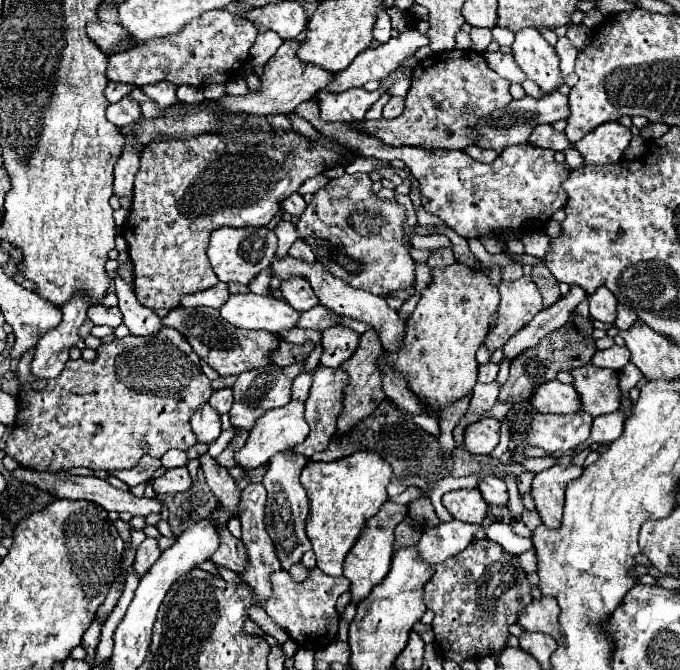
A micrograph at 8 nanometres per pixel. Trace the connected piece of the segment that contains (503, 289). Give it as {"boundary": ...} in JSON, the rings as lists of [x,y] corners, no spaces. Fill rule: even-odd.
{"boundary":[[[521,276],[519,280],[501,280],[499,292],[501,304],[497,310],[497,322],[485,338],[485,346],[491,352],[501,348],[513,334],[525,328],[537,312],[545,308],[531,276]]]}

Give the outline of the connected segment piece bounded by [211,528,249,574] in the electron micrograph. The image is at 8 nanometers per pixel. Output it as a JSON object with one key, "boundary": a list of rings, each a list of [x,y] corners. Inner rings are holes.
{"boundary":[[[227,528],[221,530],[221,546],[219,550],[211,556],[211,560],[217,566],[223,566],[227,570],[233,570],[235,574],[243,574],[245,566],[247,566],[247,554],[245,554],[245,546],[241,540],[233,538],[231,532]]]}

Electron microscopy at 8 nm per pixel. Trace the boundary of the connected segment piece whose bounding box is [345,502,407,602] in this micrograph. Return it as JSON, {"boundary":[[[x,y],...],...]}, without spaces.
{"boundary":[[[385,502],[381,506],[381,510],[365,522],[361,536],[357,538],[355,546],[349,550],[349,554],[345,558],[345,576],[351,580],[349,592],[353,596],[353,602],[361,602],[363,598],[367,598],[371,588],[387,576],[387,572],[391,568],[391,556],[393,556],[393,540],[395,540],[393,530],[405,516],[407,516],[407,506],[397,506],[397,504]]]}

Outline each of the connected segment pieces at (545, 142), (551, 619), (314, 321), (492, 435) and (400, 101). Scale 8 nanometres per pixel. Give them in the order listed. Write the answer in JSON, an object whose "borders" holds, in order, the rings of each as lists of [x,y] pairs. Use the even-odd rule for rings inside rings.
{"borders":[[[[551,124],[535,126],[529,136],[529,144],[541,146],[541,148],[551,148],[551,150],[561,150],[561,152],[571,148],[567,136],[563,132],[557,132]]],[[[543,596],[539,600],[533,600],[521,614],[519,624],[529,632],[545,632],[553,638],[561,638],[561,626],[559,626],[559,606],[555,598]]],[[[315,306],[307,312],[301,312],[301,320],[297,320],[299,328],[315,328],[315,330],[325,330],[335,324],[341,324],[339,316],[333,314],[331,310],[325,310],[323,306]]],[[[483,418],[465,428],[465,450],[471,454],[491,454],[499,444],[499,420]]],[[[393,96],[393,98],[385,104],[385,108],[383,108],[383,116],[385,116],[385,118],[397,118],[397,116],[403,112],[403,108],[405,108],[405,98]]]]}

